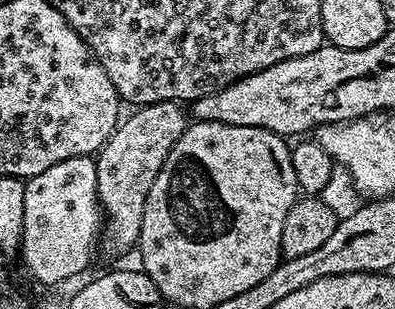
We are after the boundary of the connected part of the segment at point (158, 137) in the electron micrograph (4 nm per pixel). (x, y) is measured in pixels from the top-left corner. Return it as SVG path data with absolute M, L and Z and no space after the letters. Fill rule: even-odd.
M162 101L136 107L133 115L117 126L95 156L98 173L98 197L102 208L102 251L108 255L124 255L140 241L142 213L146 213L146 197L178 137L188 128L190 115L180 103Z

